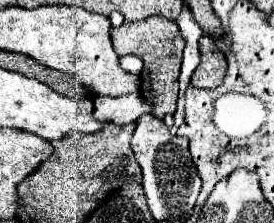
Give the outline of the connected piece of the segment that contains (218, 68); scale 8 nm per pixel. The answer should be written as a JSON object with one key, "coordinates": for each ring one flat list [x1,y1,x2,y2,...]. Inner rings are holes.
{"coordinates":[[203,35,199,39,199,49,201,49,201,63,191,77,191,85,201,89,213,89,223,83,227,69,225,55,219,51,211,35]]}

